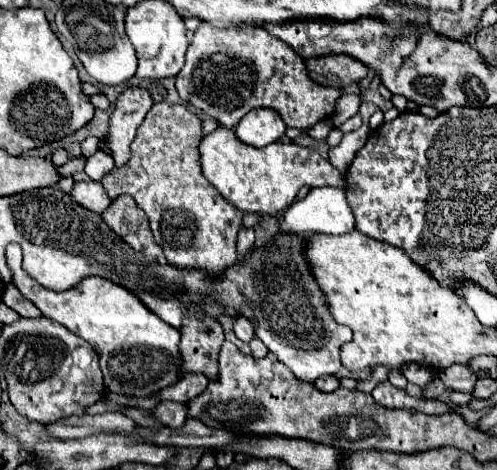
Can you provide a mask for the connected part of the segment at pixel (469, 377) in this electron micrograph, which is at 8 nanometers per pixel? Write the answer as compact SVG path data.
M453 364L449 370L443 370L439 376L449 390L457 392L473 392L477 382L477 376L465 364Z

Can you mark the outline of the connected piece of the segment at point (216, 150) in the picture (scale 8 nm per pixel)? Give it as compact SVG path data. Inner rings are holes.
M223 126L201 140L199 152L205 178L241 212L279 216L295 202L301 186L345 186L343 172L333 168L329 160L313 148L303 148L291 142L273 142L265 148L255 148L237 140L235 132Z

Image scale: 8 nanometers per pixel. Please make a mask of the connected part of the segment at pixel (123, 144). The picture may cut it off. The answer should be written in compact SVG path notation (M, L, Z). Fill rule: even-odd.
M139 86L125 88L115 104L115 112L109 122L109 140L107 146L113 150L113 160L117 166L123 166L131 156L131 142L135 138L137 126L145 120L145 114L153 106L149 90Z

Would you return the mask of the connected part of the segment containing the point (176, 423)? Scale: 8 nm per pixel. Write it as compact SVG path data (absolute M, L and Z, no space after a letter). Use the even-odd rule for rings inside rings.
M165 400L161 402L155 410L155 416L157 420L169 428L181 428L187 420L187 404L181 404L181 402L171 402L171 400Z

